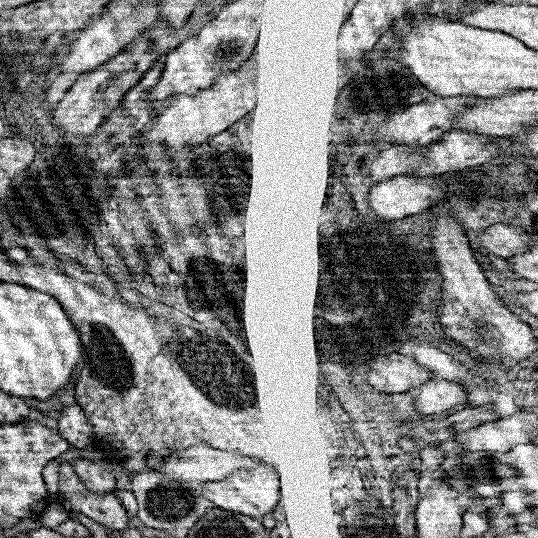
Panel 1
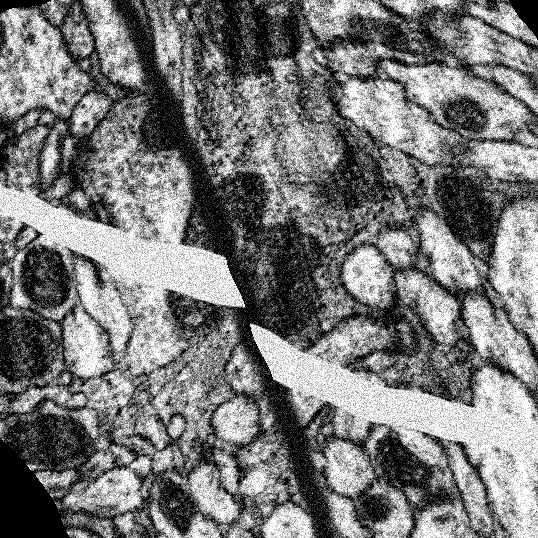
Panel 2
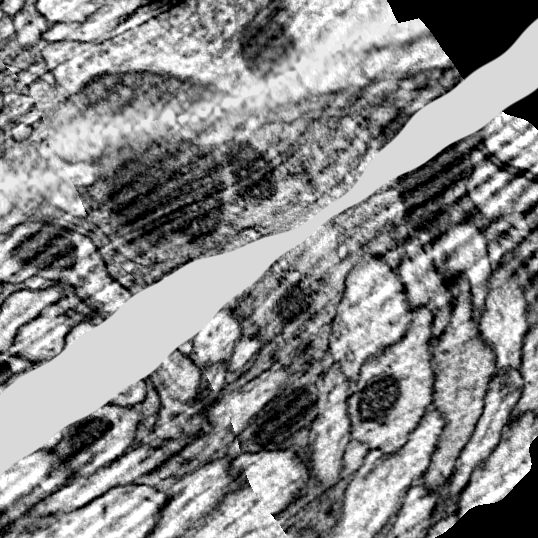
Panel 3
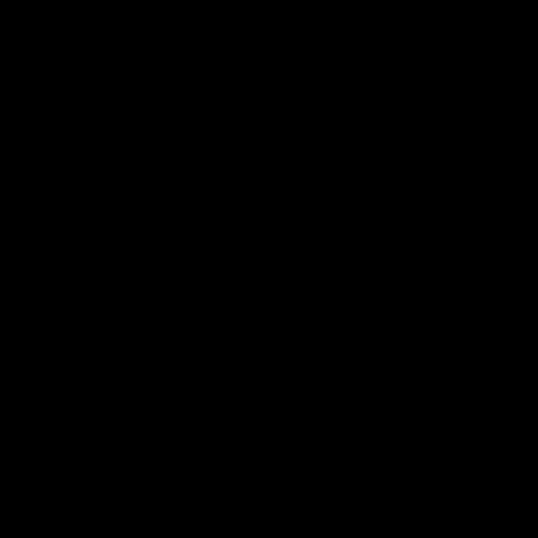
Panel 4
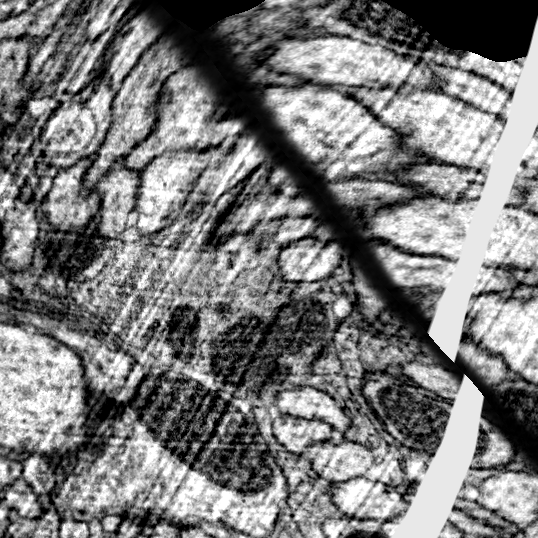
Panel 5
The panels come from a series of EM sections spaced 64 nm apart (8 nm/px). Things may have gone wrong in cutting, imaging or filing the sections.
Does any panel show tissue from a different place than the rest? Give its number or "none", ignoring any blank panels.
none

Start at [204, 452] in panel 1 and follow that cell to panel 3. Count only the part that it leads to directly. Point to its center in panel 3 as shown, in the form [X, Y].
[101, 22]

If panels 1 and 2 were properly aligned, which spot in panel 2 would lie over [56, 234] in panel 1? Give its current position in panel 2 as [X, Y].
[218, 43]

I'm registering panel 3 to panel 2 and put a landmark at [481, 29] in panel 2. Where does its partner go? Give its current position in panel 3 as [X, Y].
[472, 412]

